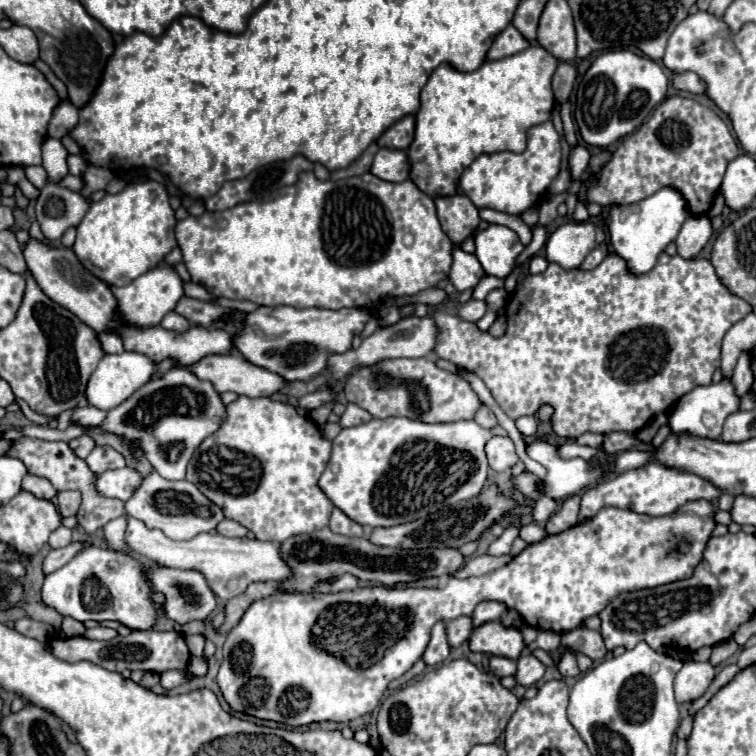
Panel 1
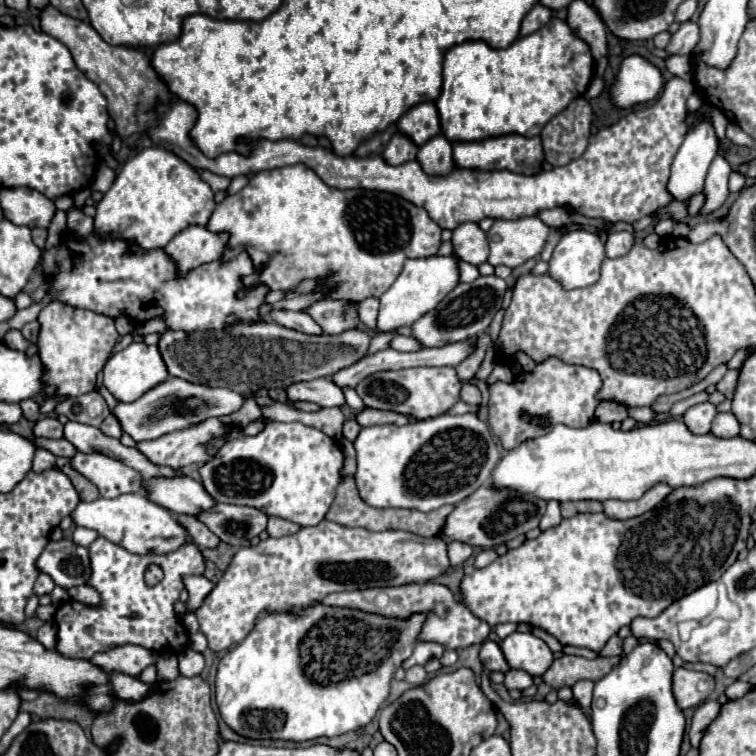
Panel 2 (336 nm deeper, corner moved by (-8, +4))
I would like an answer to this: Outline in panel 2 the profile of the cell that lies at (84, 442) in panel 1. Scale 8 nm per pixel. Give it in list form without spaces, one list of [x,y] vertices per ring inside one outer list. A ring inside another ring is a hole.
[[[110,414],[108,418],[104,418],[104,422],[100,424],[100,430],[106,436],[112,436],[112,438],[120,438],[122,436],[122,426],[120,426],[120,422],[118,422],[118,418],[114,414]]]

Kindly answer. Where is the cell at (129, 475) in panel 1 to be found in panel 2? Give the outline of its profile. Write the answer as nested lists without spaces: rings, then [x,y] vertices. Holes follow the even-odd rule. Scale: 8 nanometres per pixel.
[[[180,476],[180,480],[146,480],[144,488],[152,502],[174,514],[198,516],[216,506],[216,500],[206,492],[202,482],[186,476]]]

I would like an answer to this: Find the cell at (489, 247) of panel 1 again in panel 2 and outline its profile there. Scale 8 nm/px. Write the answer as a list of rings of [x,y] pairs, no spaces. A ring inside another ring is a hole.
[[[524,216],[516,220],[494,220],[488,230],[492,266],[504,264],[516,268],[530,258],[540,256],[550,228],[538,216]]]

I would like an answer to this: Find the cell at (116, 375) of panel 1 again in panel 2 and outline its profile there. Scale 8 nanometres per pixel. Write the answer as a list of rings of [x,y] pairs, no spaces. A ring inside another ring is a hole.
[[[144,342],[130,344],[128,348],[114,354],[104,366],[104,386],[110,390],[110,394],[118,402],[134,402],[134,400],[138,400],[144,392],[148,392],[156,384],[164,382],[168,376],[170,374],[166,370],[166,364],[164,364],[164,360],[160,356],[158,346],[148,346]]]

